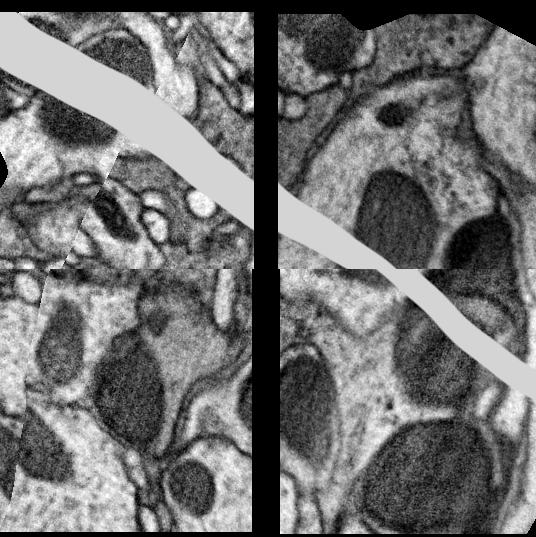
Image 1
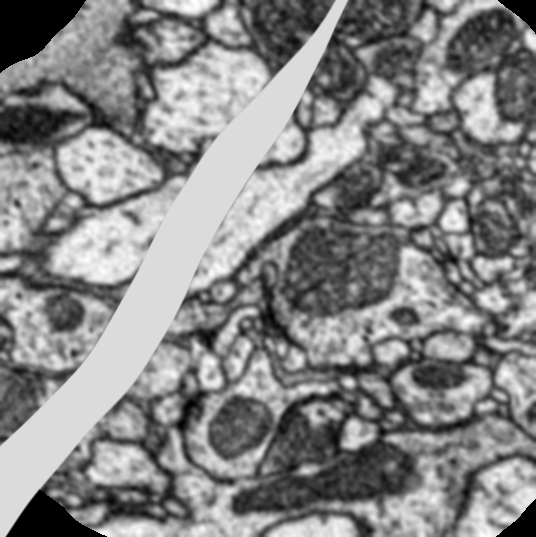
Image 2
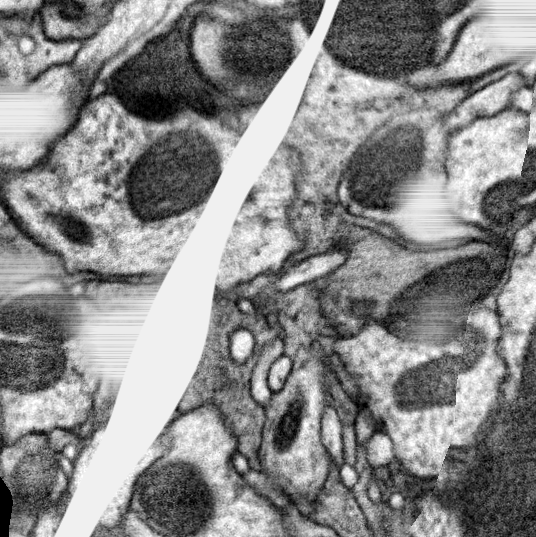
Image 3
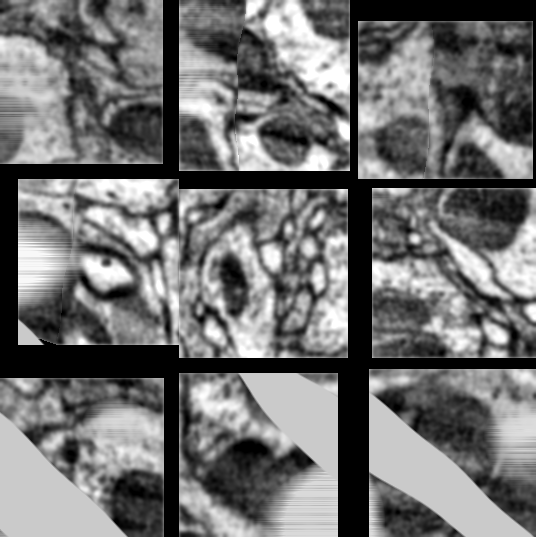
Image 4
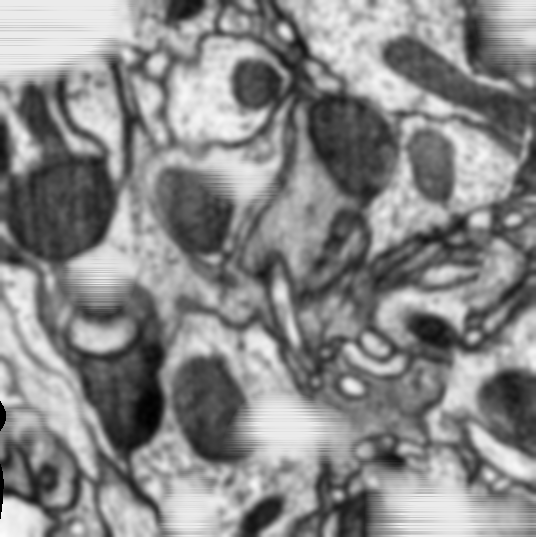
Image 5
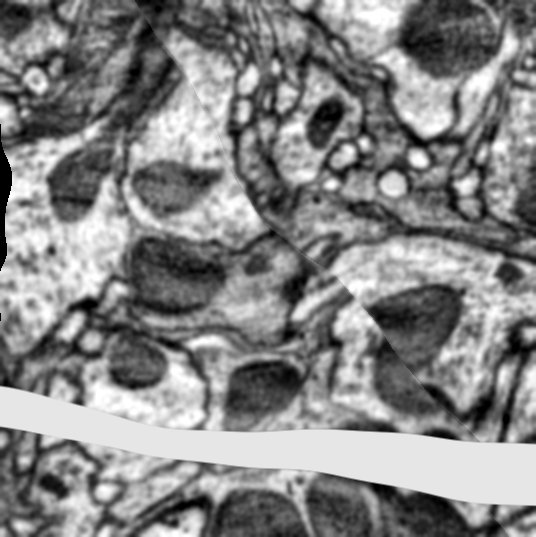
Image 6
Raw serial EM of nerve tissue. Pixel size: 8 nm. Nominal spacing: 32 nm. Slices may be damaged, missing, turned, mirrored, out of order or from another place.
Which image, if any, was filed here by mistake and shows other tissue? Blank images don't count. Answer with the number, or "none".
2

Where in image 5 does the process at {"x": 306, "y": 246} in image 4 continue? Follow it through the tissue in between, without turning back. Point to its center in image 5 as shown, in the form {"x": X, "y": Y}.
{"x": 481, "y": 220}

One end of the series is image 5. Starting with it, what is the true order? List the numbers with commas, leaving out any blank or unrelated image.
5, 3, 1, 6, 4

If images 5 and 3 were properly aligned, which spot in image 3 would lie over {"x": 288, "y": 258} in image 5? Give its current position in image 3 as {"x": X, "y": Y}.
{"x": 343, "y": 267}

